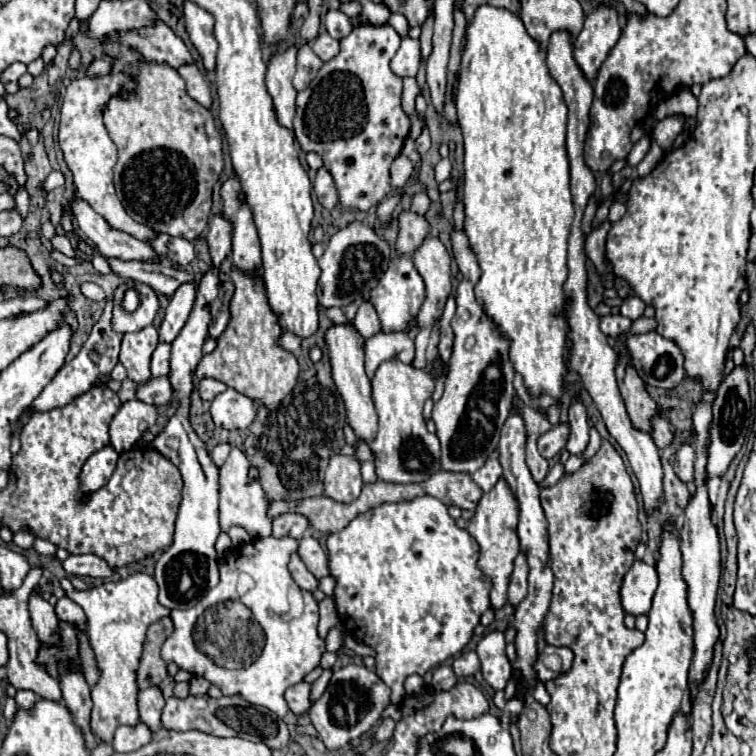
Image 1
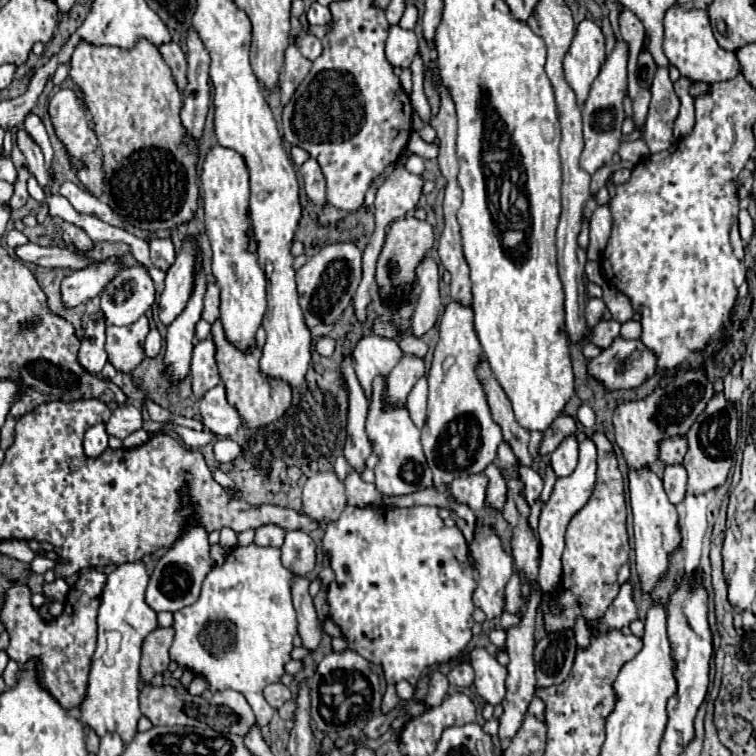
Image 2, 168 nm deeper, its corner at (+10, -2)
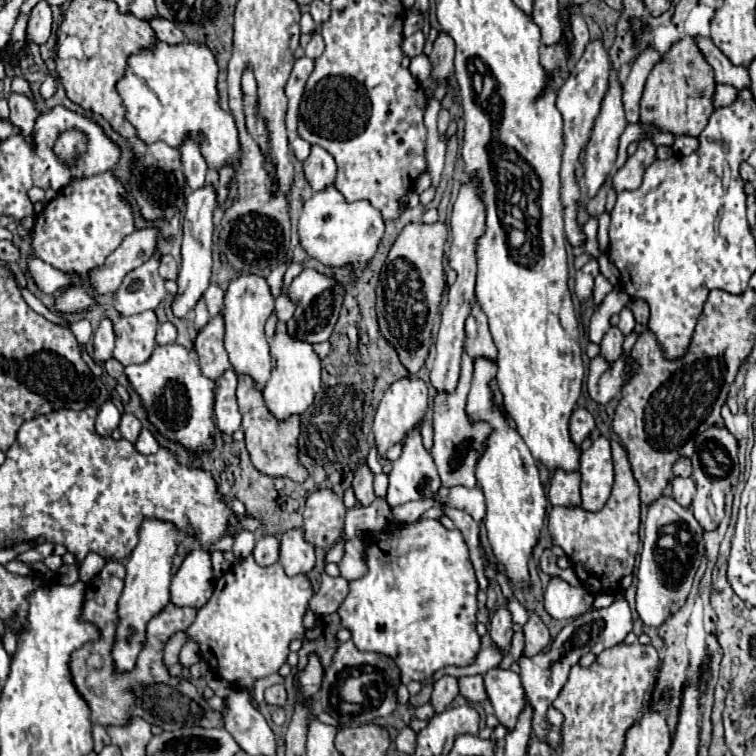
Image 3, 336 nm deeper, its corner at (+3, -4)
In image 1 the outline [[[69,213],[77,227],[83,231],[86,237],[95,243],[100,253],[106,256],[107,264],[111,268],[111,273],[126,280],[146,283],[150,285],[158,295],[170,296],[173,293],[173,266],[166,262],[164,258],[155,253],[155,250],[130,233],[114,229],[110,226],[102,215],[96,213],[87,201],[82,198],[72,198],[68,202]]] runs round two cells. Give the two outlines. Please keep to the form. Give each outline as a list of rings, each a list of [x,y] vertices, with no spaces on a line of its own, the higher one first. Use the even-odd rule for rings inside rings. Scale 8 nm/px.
[[[82,198],[69,199],[68,206],[74,223],[106,257],[122,258],[123,261],[146,261],[146,263],[165,261],[146,241],[110,226],[109,222]]]
[[[106,257],[111,273],[126,280],[146,283],[158,295],[173,293],[173,266],[164,262],[123,261],[122,258]]]

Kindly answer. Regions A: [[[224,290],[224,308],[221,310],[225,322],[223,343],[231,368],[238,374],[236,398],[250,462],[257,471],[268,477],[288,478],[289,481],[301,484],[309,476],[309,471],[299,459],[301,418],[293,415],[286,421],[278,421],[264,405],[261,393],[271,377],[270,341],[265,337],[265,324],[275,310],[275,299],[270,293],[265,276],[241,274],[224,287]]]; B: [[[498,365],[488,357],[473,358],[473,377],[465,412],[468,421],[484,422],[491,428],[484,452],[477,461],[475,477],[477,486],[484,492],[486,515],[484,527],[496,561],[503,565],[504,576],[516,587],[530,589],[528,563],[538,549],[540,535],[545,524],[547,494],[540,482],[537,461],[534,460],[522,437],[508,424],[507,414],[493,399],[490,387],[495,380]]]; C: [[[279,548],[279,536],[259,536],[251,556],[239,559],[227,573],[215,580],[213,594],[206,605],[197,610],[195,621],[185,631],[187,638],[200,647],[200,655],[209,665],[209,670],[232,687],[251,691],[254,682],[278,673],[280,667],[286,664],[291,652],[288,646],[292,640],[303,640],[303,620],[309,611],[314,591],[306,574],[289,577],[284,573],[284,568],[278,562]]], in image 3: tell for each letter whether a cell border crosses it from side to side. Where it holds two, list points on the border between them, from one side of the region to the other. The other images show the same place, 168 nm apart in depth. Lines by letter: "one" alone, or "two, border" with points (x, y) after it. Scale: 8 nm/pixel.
A: two, border (238, 375), (246, 374), (260, 392)
B: one
C: two, border (252, 555), (253, 559), (261, 566), (277, 562)

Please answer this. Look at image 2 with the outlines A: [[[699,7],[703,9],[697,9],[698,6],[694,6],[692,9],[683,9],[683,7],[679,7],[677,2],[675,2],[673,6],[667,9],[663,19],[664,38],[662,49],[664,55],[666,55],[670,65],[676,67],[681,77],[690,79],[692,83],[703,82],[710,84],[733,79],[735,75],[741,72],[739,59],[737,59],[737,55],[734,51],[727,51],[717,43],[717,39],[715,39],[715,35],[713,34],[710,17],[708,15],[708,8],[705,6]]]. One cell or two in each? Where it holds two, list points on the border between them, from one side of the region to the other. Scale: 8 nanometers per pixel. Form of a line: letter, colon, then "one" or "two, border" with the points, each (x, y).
A: one

